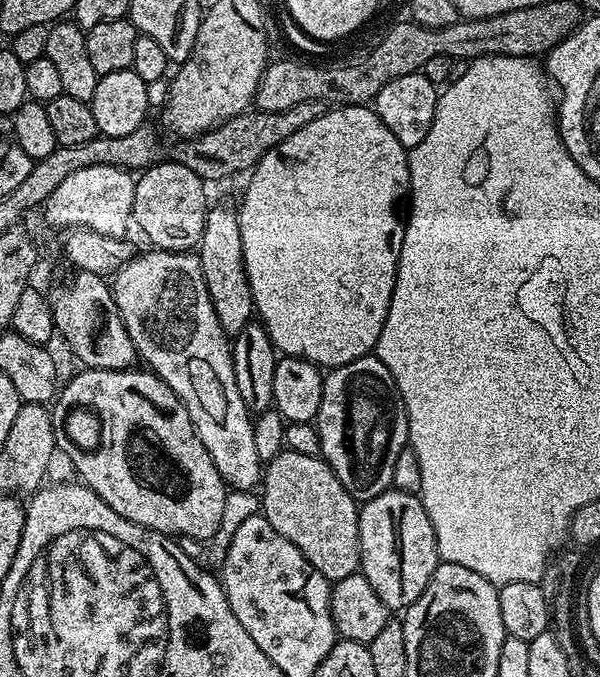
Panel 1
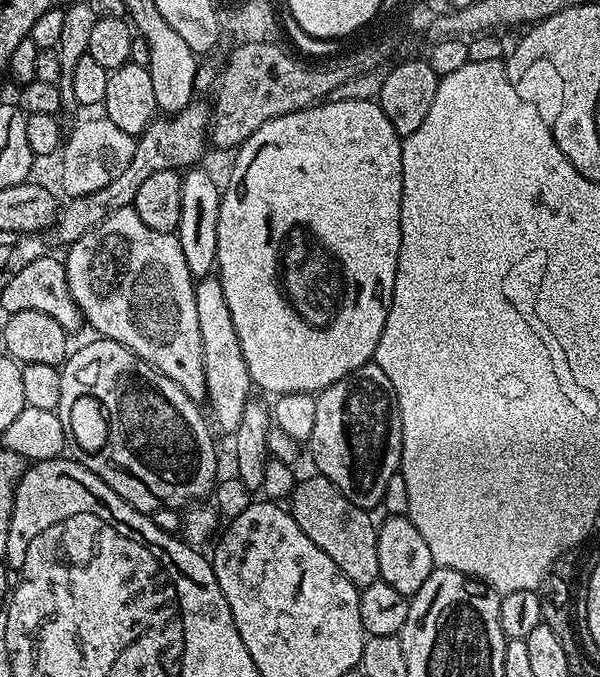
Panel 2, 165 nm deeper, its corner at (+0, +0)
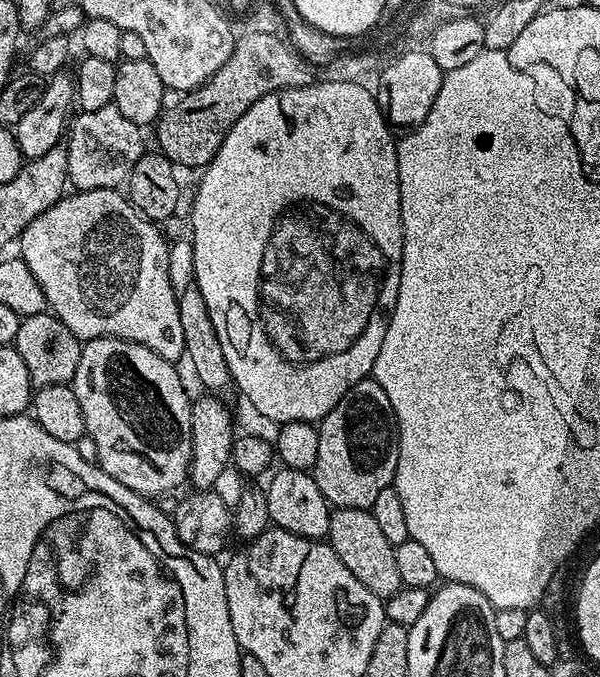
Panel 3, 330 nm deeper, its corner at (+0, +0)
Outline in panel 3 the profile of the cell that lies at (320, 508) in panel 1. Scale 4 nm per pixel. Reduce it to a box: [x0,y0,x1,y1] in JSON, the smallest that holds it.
[326,508,402,598]

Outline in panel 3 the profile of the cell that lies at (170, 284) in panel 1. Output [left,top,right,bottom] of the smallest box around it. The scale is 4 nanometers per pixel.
[18,188,185,362]

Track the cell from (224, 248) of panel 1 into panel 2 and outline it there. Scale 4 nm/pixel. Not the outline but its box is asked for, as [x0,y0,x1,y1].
[195,275,254,434]

